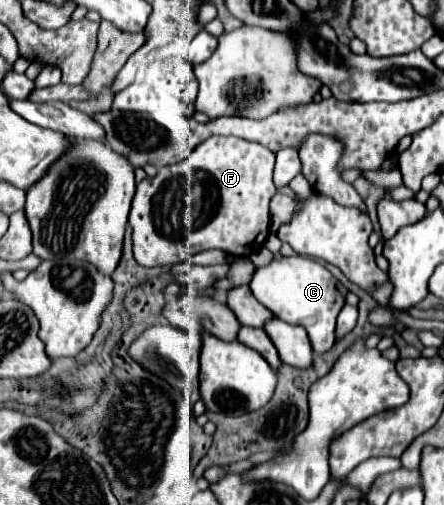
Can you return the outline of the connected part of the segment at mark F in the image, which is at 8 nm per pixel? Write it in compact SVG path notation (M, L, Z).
M212 136L192 150L192 154L170 166L158 168L154 178L144 178L136 186L136 194L130 210L130 226L134 230L134 258L142 266L172 266L176 264L176 242L184 242L192 252L210 248L224 250L232 256L252 256L258 252L270 228L268 204L276 186L272 182L274 152L258 142L250 142L236 136Z

